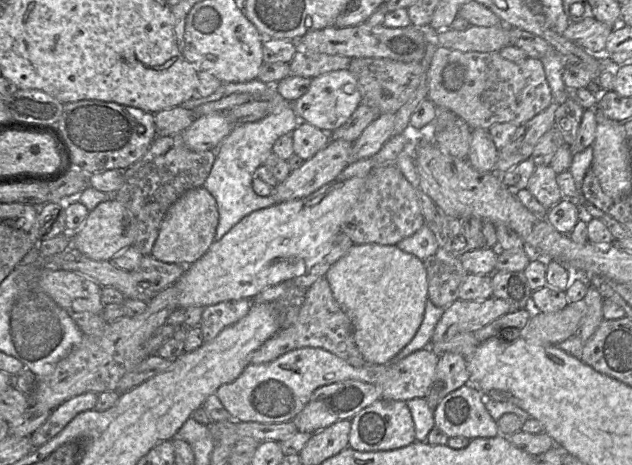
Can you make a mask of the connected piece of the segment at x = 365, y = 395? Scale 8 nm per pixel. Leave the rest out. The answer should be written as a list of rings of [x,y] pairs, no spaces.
[[[346,380],[317,388],[303,410],[292,419],[300,433],[314,434],[340,420],[351,420],[359,411],[381,398],[380,387],[360,380]]]

